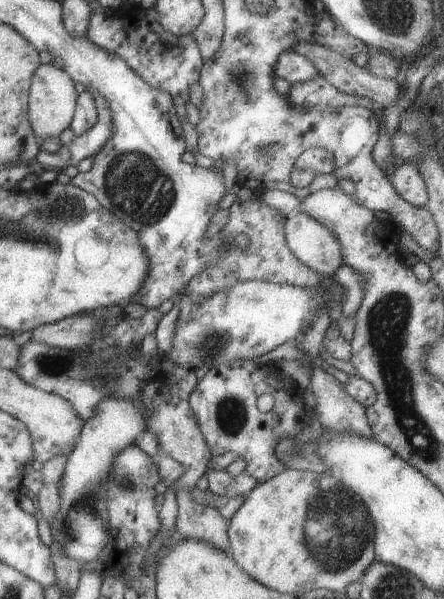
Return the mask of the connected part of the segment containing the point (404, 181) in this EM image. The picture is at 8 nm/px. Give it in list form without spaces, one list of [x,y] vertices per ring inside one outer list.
[[[398,162],[388,176],[397,195],[400,195],[411,205],[425,205],[428,193],[417,166],[411,162]]]

